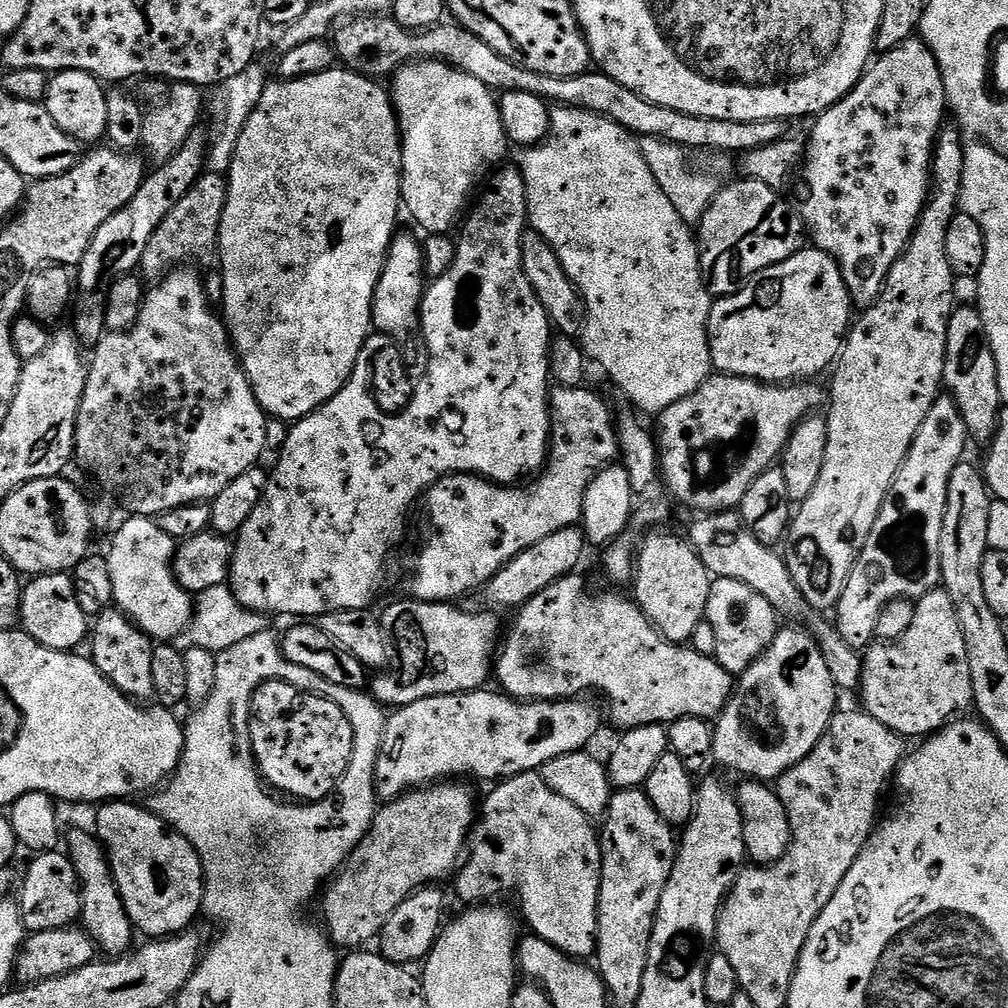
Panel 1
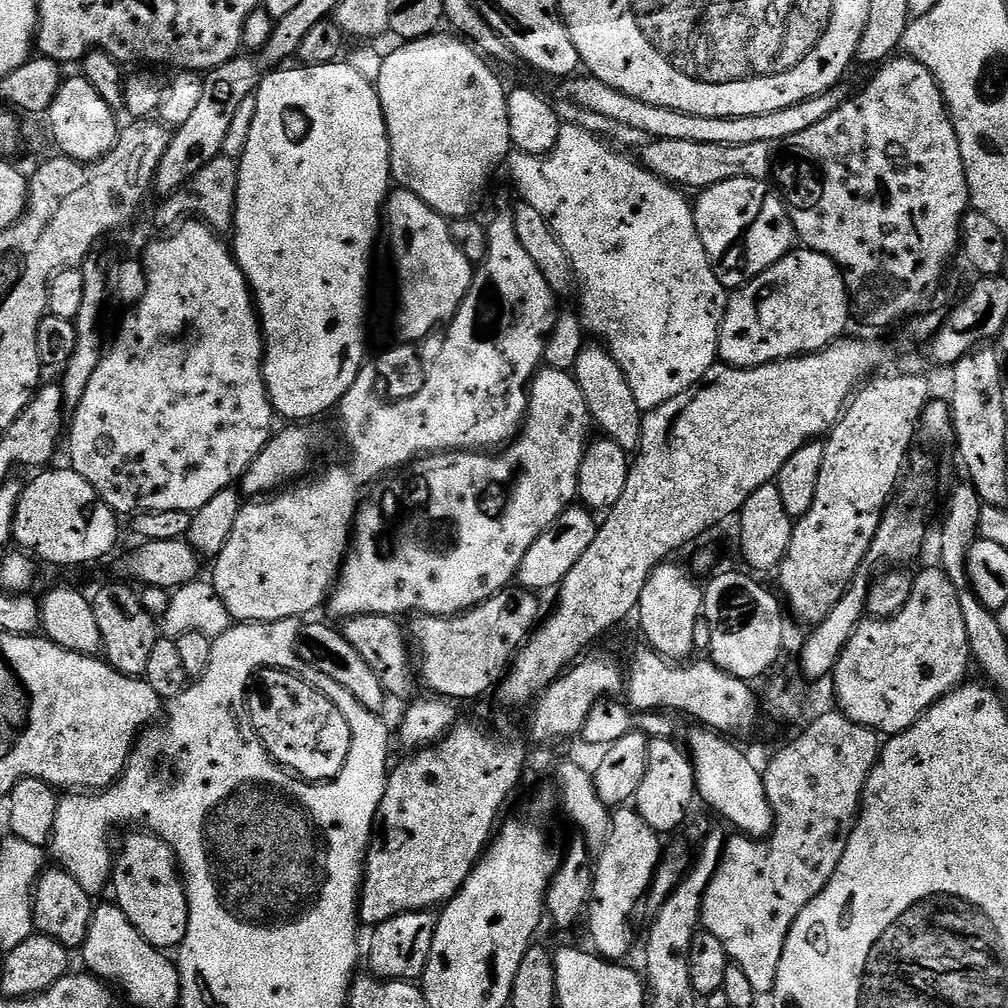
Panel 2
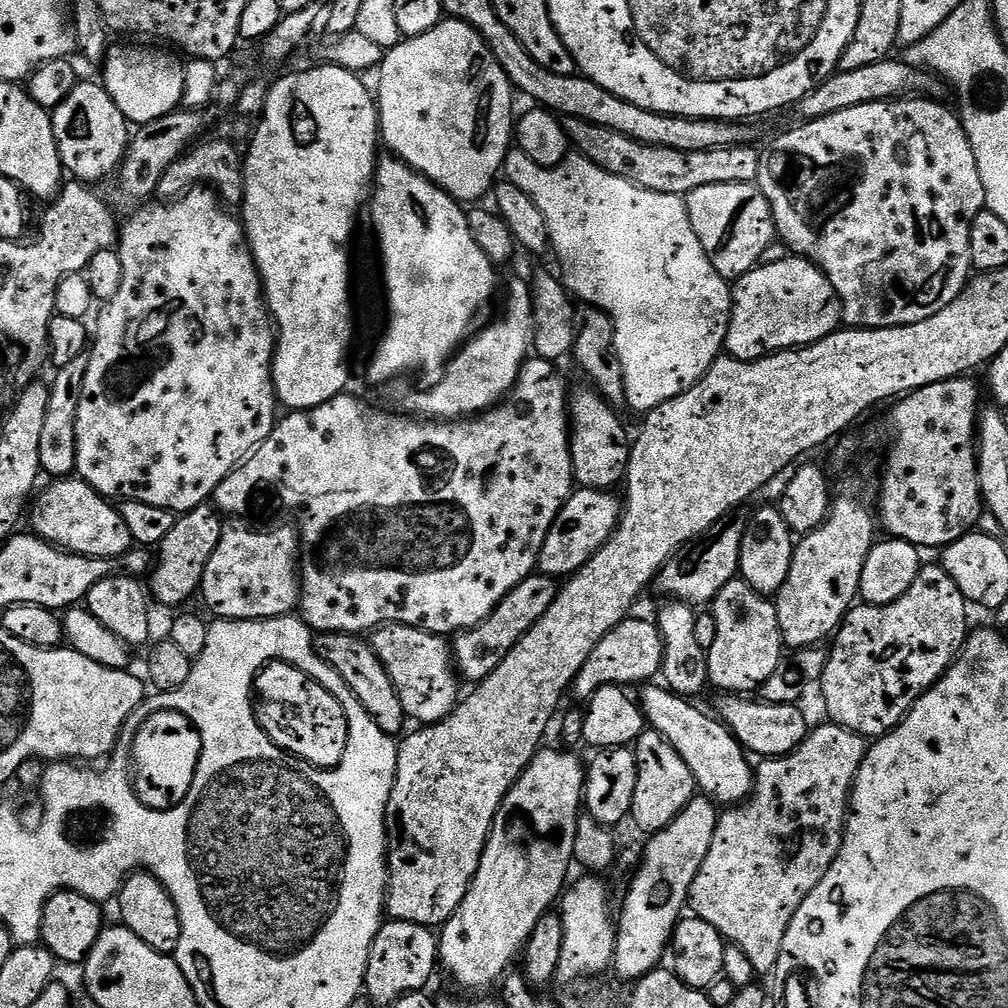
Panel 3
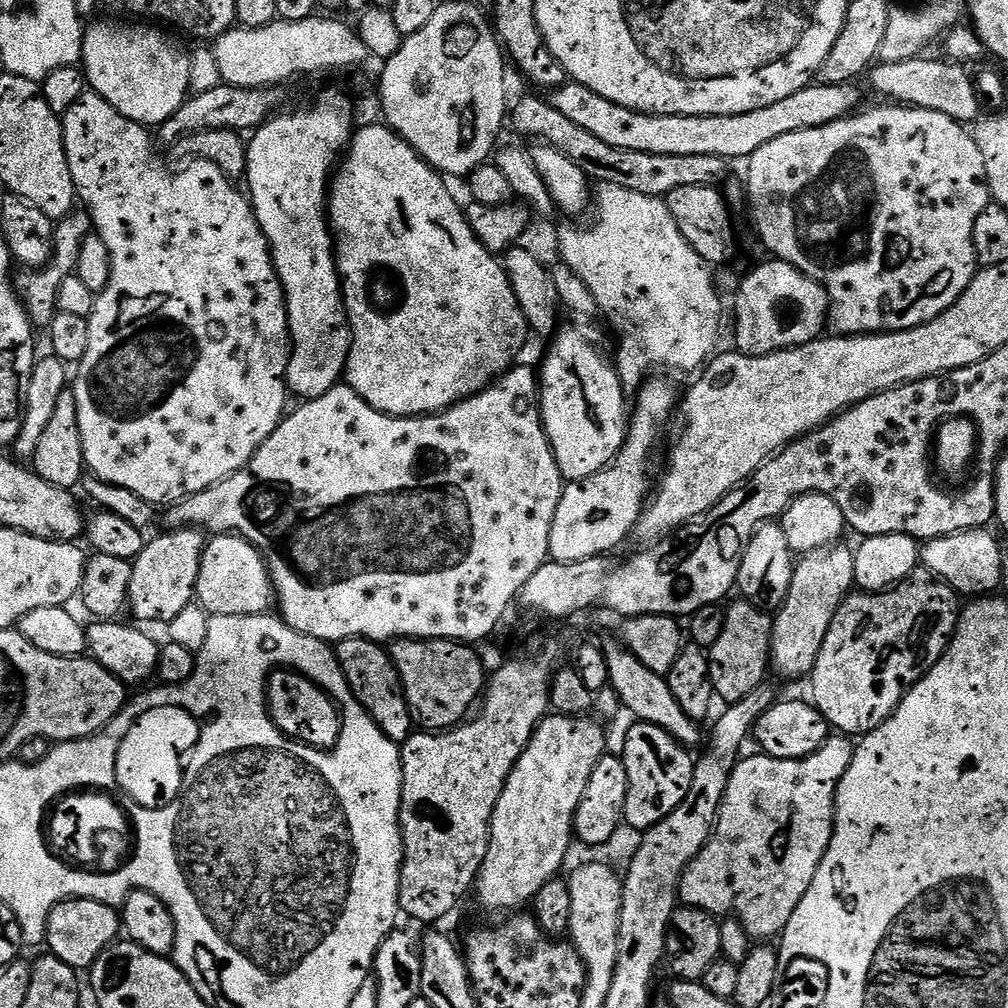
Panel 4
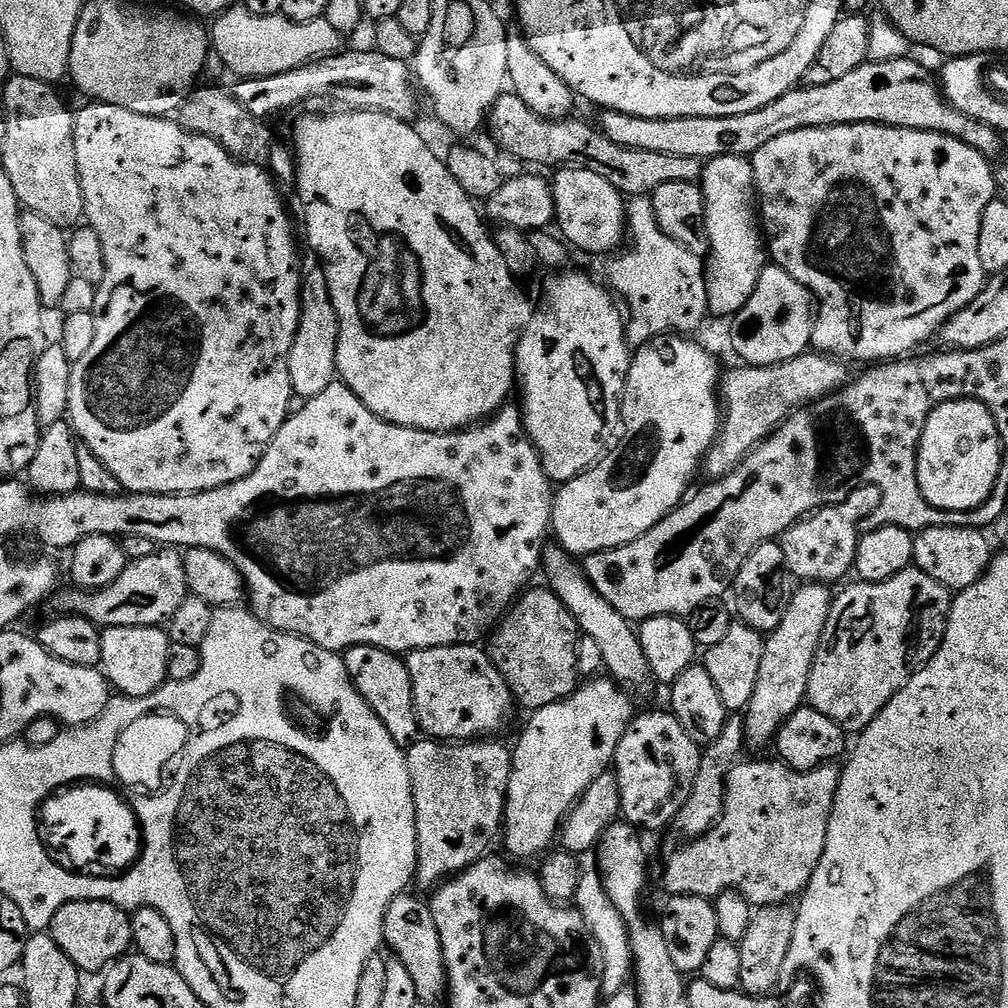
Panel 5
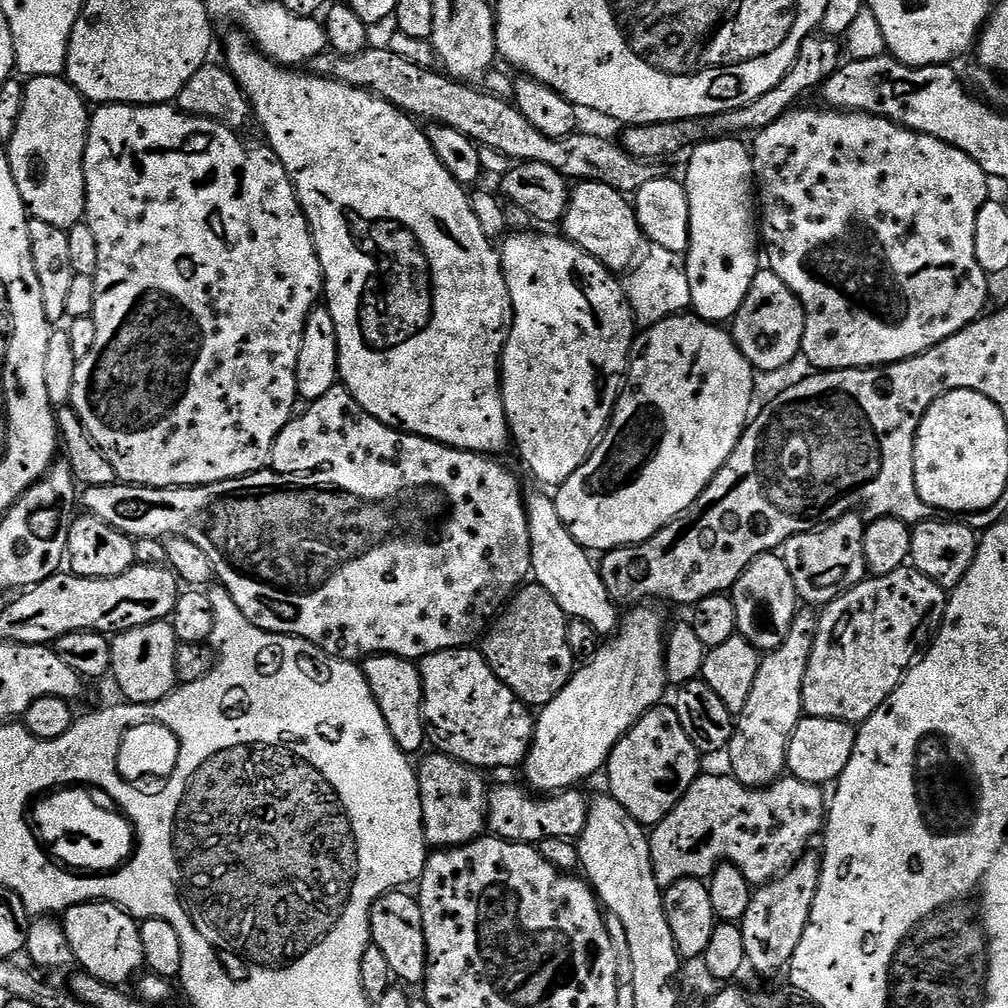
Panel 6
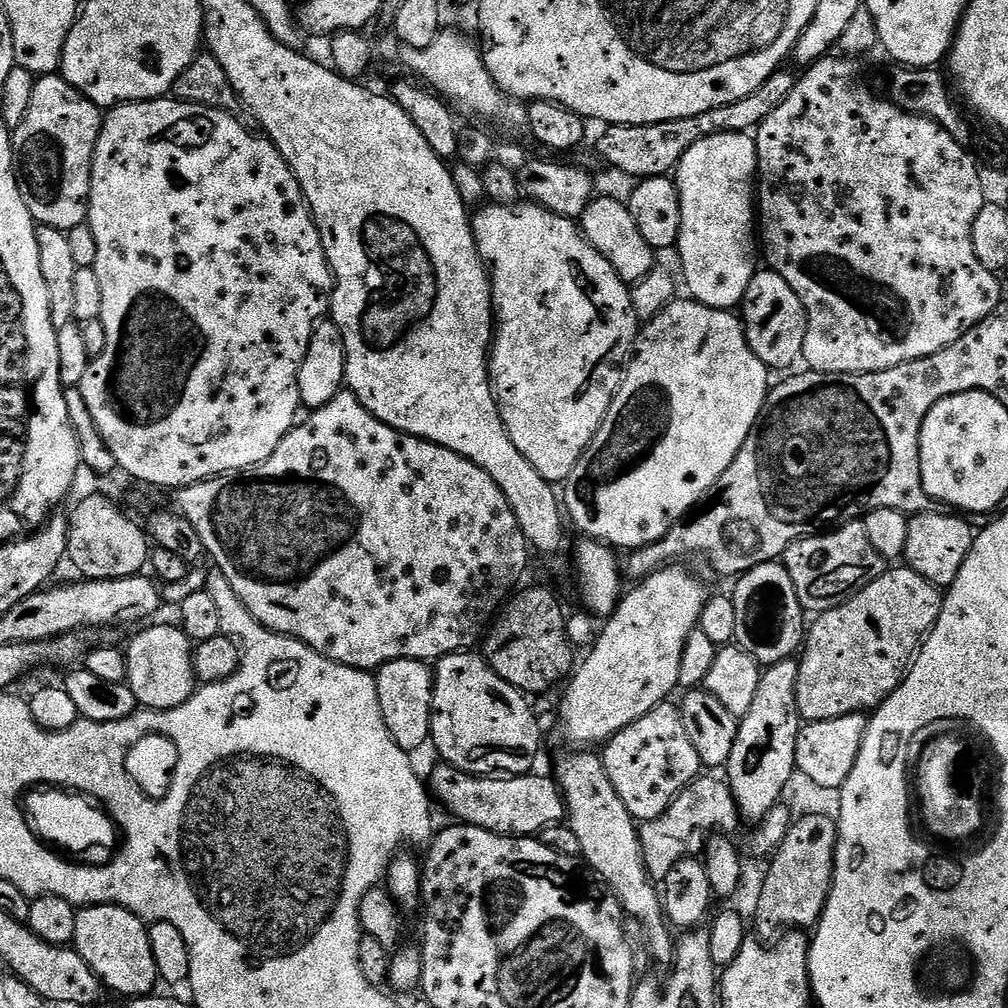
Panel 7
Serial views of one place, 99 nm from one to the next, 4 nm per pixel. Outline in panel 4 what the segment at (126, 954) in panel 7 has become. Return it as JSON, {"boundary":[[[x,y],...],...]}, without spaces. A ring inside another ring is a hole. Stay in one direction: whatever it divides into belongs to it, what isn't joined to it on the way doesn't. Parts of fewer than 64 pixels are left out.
{"boundary":[[[73,898],[54,906],[46,929],[46,948],[70,967],[88,970],[104,950],[117,942],[121,932],[122,916],[117,909],[102,902]]]}

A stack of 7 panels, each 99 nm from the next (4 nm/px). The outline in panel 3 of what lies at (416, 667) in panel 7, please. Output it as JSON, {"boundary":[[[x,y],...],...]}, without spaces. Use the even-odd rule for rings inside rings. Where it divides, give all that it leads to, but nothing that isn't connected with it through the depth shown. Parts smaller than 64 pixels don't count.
{"boundary":[[[326,632],[315,637],[314,647],[321,658],[338,672],[347,686],[350,686],[350,690],[362,702],[370,718],[374,718],[378,730],[384,730],[393,738],[399,737],[405,731],[406,717],[402,710],[402,698],[398,698],[398,690],[394,690],[394,682],[390,682],[386,666],[382,666],[378,654],[374,654],[367,639],[350,632]]]}

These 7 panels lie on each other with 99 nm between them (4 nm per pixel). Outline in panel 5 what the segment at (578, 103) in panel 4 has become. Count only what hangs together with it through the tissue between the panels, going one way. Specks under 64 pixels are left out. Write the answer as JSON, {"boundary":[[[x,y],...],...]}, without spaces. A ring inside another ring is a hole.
{"boundary":[[[913,58],[891,60],[890,62],[866,62],[858,66],[850,74],[845,74],[838,82],[829,82],[827,86],[797,86],[791,88],[782,98],[770,102],[770,106],[762,106],[762,110],[750,110],[750,114],[734,114],[733,116],[683,116],[669,120],[647,120],[621,112],[601,111],[598,127],[604,136],[618,146],[630,150],[650,150],[654,154],[682,154],[686,158],[698,158],[705,162],[719,156],[747,156],[751,158],[755,152],[762,150],[766,142],[774,142],[774,138],[782,138],[782,134],[790,134],[794,130],[807,128],[825,128],[839,124],[885,124],[895,128],[909,128],[919,132],[937,132],[958,138],[966,142],[966,146],[974,146],[982,155],[995,158],[1000,152],[1001,133],[982,122],[966,118],[945,98],[940,91],[940,82]]]}

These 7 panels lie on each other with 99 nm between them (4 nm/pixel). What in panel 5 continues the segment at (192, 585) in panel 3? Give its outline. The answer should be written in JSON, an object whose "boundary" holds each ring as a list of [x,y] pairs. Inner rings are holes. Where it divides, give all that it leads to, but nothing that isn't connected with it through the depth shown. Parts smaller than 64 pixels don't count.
{"boundary":[[[158,550],[150,558],[142,558],[128,563],[110,582],[110,586],[95,590],[71,590],[65,596],[57,595],[56,604],[59,611],[74,616],[85,616],[91,624],[103,630],[118,626],[163,625],[182,606],[189,596],[184,557],[176,550]]]}

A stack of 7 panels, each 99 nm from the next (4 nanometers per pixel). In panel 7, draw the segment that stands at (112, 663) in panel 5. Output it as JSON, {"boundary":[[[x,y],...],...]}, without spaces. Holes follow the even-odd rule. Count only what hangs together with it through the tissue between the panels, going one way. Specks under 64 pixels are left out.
{"boundary":[[[175,623],[155,624],[141,627],[139,629],[141,632],[129,642],[128,648],[126,647],[129,672],[129,678],[126,683],[132,688],[141,709],[165,712],[171,708],[182,706],[196,692],[198,679],[194,670],[194,662],[192,661],[194,642]]]}

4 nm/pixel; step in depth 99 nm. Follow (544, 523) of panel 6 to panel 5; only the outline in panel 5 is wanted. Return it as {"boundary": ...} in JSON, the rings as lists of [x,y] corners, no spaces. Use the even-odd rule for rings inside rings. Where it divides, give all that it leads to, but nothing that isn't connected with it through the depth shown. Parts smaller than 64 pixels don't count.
{"boundary":[[[552,546],[542,557],[542,572],[548,575],[547,583],[566,609],[570,610],[581,633],[585,637],[589,636],[593,646],[600,651],[600,660],[608,667],[607,675],[621,686],[633,684],[636,688],[650,680],[639,631],[622,614],[618,614],[618,610],[614,610],[614,606],[610,606],[610,602],[606,602],[606,598],[598,594],[598,590],[594,590],[594,586],[584,575],[583,567],[563,548]]]}

